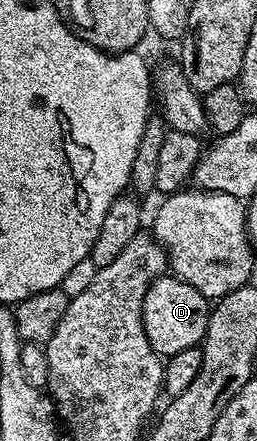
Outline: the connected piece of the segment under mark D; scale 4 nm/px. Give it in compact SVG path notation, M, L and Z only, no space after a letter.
M171 274L158 277L146 290L142 306L142 318L150 346L160 357L167 358L178 354L181 350L190 350L203 345L204 335L208 329L209 311L210 302L185 280Z

